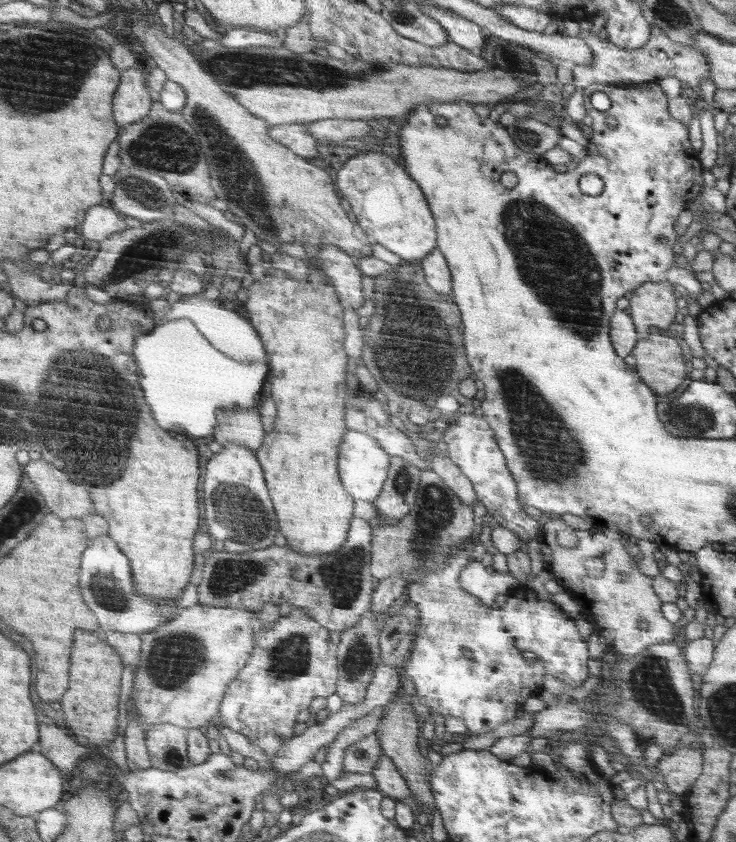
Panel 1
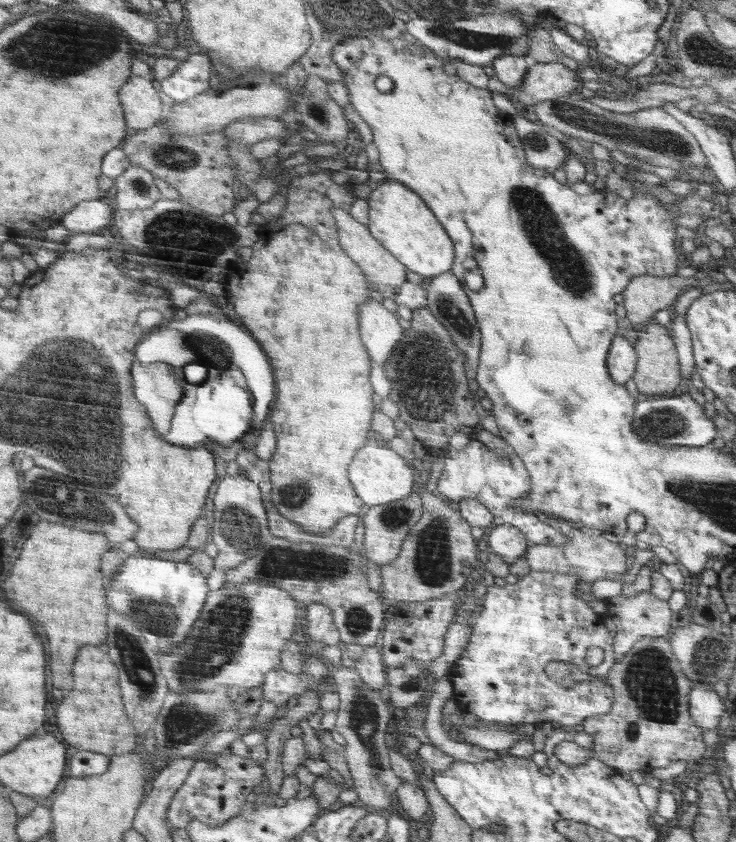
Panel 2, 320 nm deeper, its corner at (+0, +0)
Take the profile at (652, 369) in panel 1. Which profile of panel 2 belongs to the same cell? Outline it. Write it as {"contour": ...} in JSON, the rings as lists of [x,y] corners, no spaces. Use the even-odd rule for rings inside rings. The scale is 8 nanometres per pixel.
{"contour":[[[649,323],[647,327],[640,330],[633,347],[637,354],[637,366],[633,380],[641,396],[666,395],[666,392],[672,392],[680,382],[680,366],[678,366],[678,355],[676,348],[674,348],[674,340],[666,332],[666,328],[658,323]]]}

